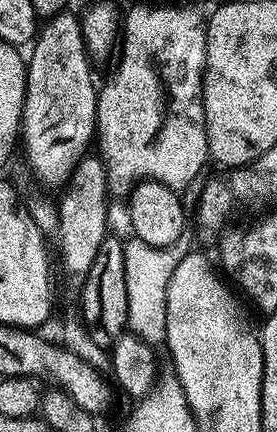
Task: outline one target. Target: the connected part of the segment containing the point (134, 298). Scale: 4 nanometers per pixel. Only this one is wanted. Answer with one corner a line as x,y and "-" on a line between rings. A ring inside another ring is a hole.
136,236
123,242
126,263
126,299
128,300
127,332
142,339
148,346
163,346
166,342
167,288
174,269
184,256
193,252
191,236
178,238
173,245
154,247

